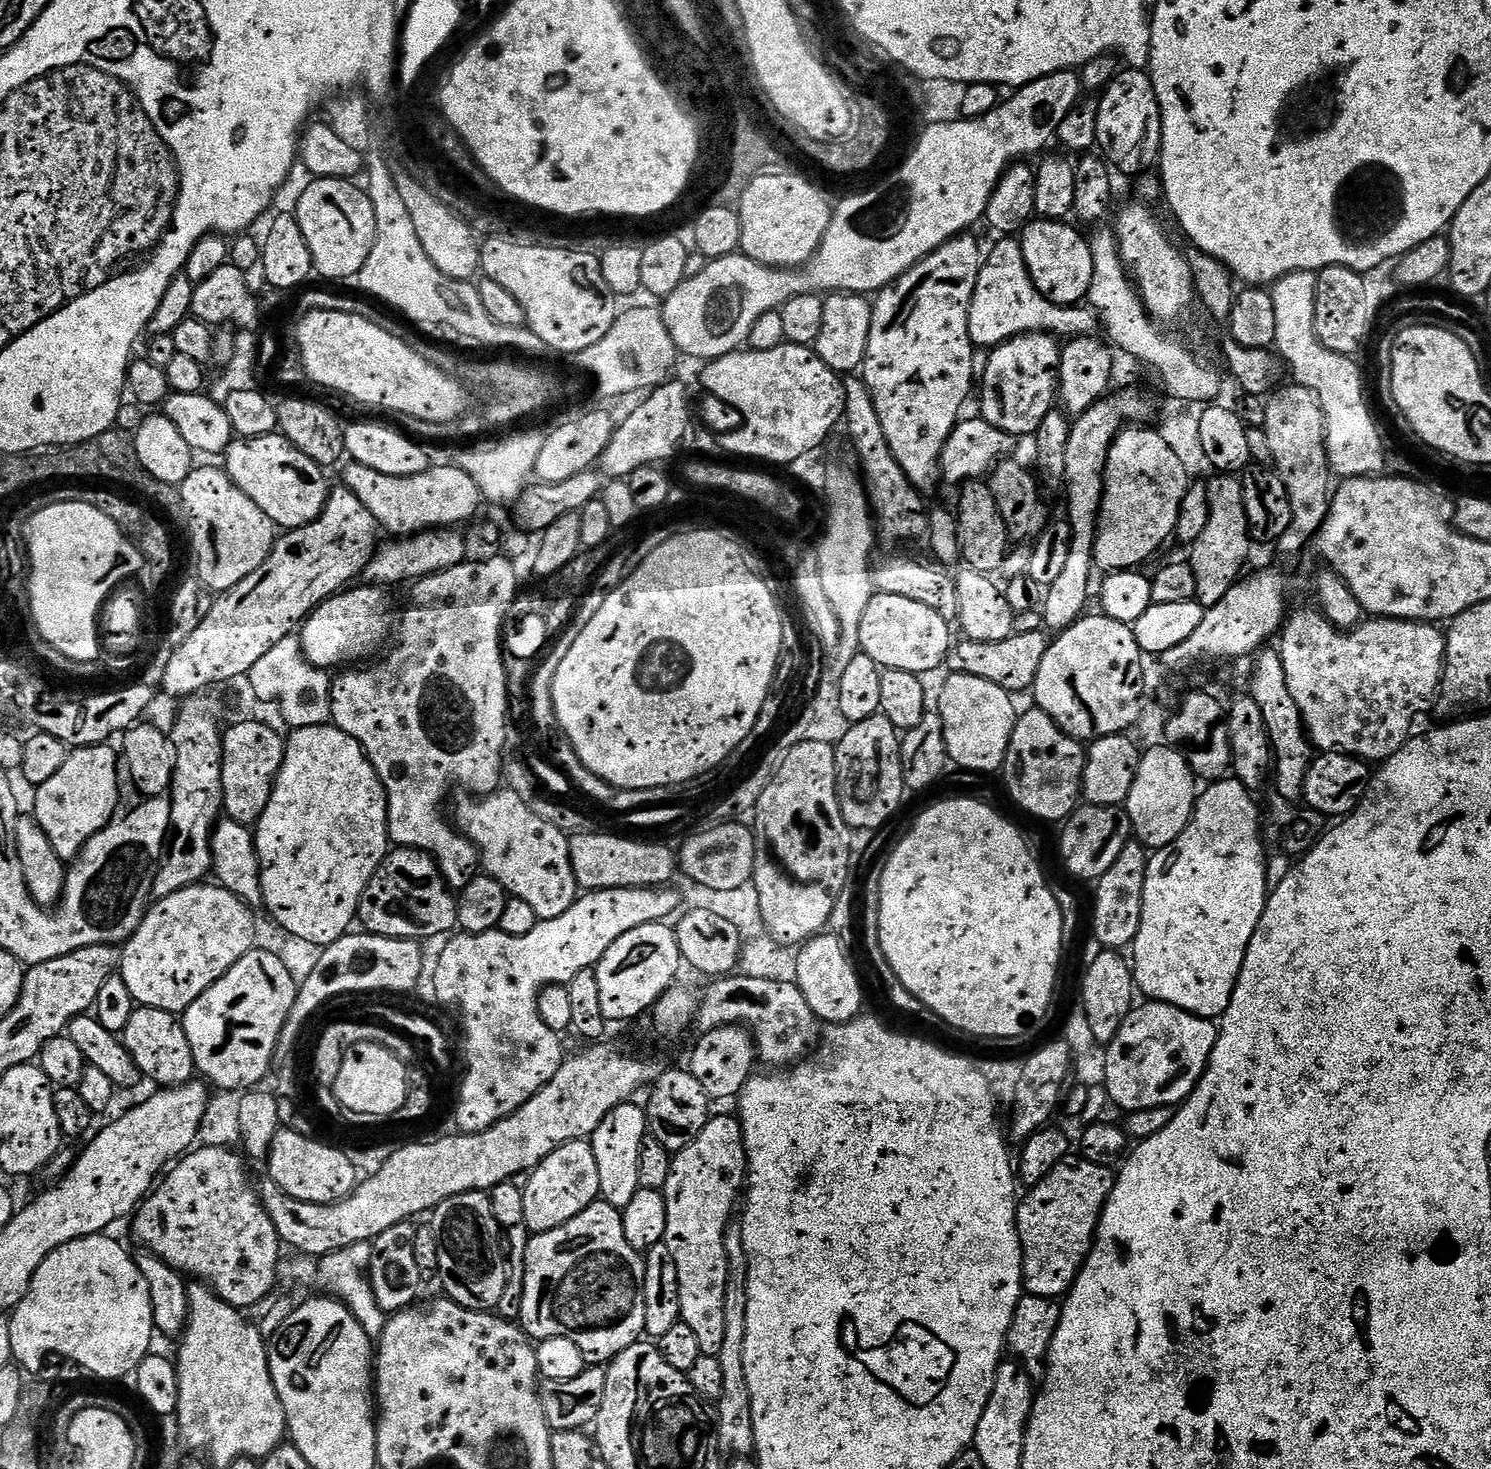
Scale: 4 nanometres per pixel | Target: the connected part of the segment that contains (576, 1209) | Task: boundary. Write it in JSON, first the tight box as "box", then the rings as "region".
{"box":[524,1139,601,1233],"region":[[[587,1139],[572,1140],[562,1145],[549,1154],[537,1168],[533,1168],[532,1172],[530,1186],[524,1188],[524,1224],[529,1233],[554,1230],[570,1222],[570,1218],[578,1218],[578,1214],[582,1214],[586,1206],[601,1199],[598,1158],[594,1158],[594,1150]]]}

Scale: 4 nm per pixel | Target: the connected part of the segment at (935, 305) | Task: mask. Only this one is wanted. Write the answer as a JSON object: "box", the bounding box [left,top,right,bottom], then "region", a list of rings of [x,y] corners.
{"box":[862,234,982,490],"region":[[[961,234],[952,240],[947,240],[944,245],[941,246],[941,248],[934,249],[928,257],[924,260],[920,260],[917,262],[916,265],[913,266],[913,268],[908,271],[901,274],[901,276],[896,279],[896,281],[892,284],[888,284],[885,286],[885,288],[880,289],[879,292],[875,293],[874,296],[874,303],[872,305],[872,321],[870,322],[870,338],[868,339],[868,345],[866,346],[866,354],[864,355],[864,363],[862,365],[862,378],[866,382],[866,386],[870,390],[870,394],[874,398],[874,406],[878,410],[878,418],[882,421],[882,430],[884,433],[886,433],[886,442],[890,446],[890,450],[894,454],[894,458],[898,462],[898,466],[901,470],[904,471],[906,474],[906,478],[909,480],[909,482],[912,483],[912,487],[917,490],[925,490],[924,488],[928,488],[932,484],[932,479],[937,479],[938,476],[938,469],[940,467],[940,455],[942,454],[942,450],[944,449],[944,444],[948,439],[950,438],[950,434],[952,431],[956,428],[958,421],[961,419],[962,413],[960,411],[964,408],[964,403],[968,400],[968,395],[973,395],[974,392],[974,386],[972,390],[972,371],[976,368],[976,360],[974,357],[972,357],[972,351],[974,351],[974,345],[972,342],[972,339],[970,338],[970,330],[968,329],[968,311],[970,310],[970,306],[972,305],[972,299],[974,298],[974,286],[978,282],[978,274],[980,273],[980,265],[982,263],[982,248],[980,252],[980,244],[978,241],[975,240],[974,237],[972,237],[972,234]]]}

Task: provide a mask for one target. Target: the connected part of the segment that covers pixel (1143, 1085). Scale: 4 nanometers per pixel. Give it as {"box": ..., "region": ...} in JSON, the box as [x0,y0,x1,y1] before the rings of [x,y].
{"box":[1103,1002,1218,1113],"region":[[[1144,1002],[1144,1005],[1133,1007],[1131,1012],[1121,1022],[1121,1028],[1117,1032],[1117,1036],[1113,1038],[1111,1044],[1107,1045],[1109,1058],[1107,1061],[1106,1078],[1103,1087],[1108,1090],[1108,1096],[1120,1108],[1125,1108],[1125,1113],[1145,1112],[1148,1108],[1171,1108],[1179,1106],[1188,1099],[1188,1095],[1194,1091],[1196,1084],[1202,1078],[1202,1074],[1208,1068],[1208,1063],[1212,1057],[1212,1051],[1216,1045],[1218,1028],[1211,1019],[1203,1016],[1196,1016],[1193,1012],[1187,1012],[1181,1008],[1175,1008],[1169,1004],[1161,1004],[1159,1002]]]}

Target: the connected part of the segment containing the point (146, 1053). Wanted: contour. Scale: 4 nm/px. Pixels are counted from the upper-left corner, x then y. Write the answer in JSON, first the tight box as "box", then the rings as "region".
{"box":[122,1007,197,1086],"region":[[[137,1007],[136,1011],[130,1014],[130,1022],[126,1022],[122,1039],[141,1073],[147,1079],[149,1076],[156,1086],[186,1084],[197,1075],[194,1054],[190,1050],[186,1030],[173,1013],[157,1008]]]}

